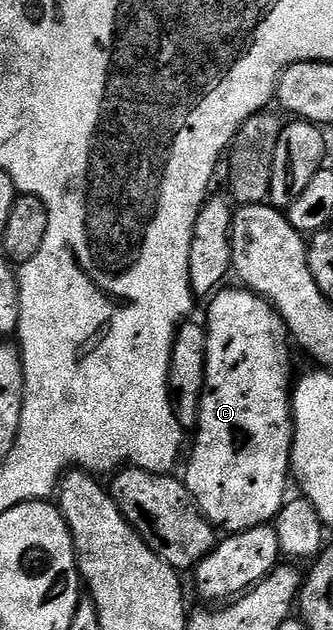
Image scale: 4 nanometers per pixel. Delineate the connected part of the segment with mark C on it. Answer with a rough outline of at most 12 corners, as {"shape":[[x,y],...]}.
{"shape":[[221,288],[184,484],[225,534],[290,485],[290,334]]}

